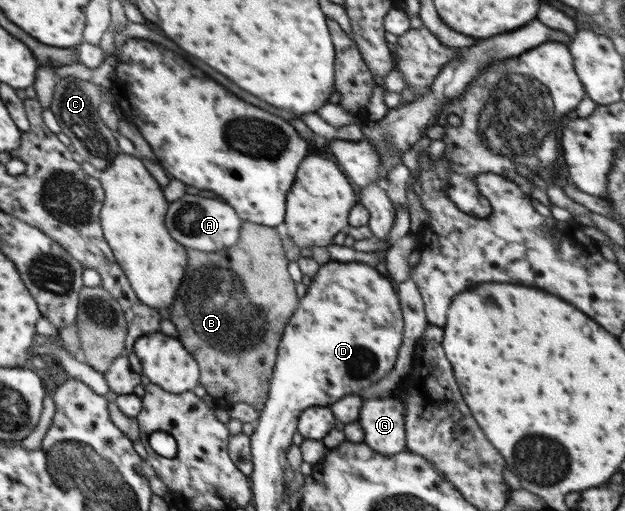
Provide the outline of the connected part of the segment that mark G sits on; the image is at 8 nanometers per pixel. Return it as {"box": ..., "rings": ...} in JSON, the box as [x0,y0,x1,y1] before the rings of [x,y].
{"box":[358,392,406,456],"rings":[[[394,392],[364,399],[358,422],[364,430],[364,443],[385,456],[406,449],[405,403]]]}

